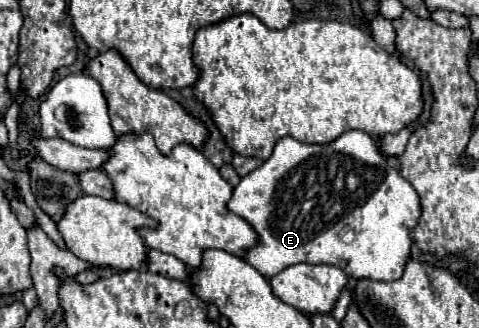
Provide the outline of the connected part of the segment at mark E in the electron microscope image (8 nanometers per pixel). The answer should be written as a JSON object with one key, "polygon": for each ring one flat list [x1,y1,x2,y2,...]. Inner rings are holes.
{"polygon":[[347,130,345,134,341,134,339,138,335,138,333,142,329,144,303,144,303,142,297,142,295,138,281,138,275,148,273,148,273,154,269,160,265,160,257,170,249,172,247,176,241,178,241,182,233,188,233,196,231,200,227,202,227,208,241,216,243,220,247,220,253,230,257,232,259,240,253,248,249,248,243,256,243,260,247,264,251,264,261,276,265,278,271,278,275,274,279,274,283,268,291,266,291,264,301,264,301,262,307,262,307,264,331,264,331,266,337,266,341,268,349,278,371,278,371,280,397,280,401,274,403,274,403,268,411,256,411,246,413,246,413,240,411,240,411,228,417,224,419,220,419,214,421,214,421,208,419,208,419,196,415,192,415,188,403,178,399,176,399,172,389,166,389,162,379,154,377,146,373,144,373,140,369,138,369,134,365,134,363,130]]}

